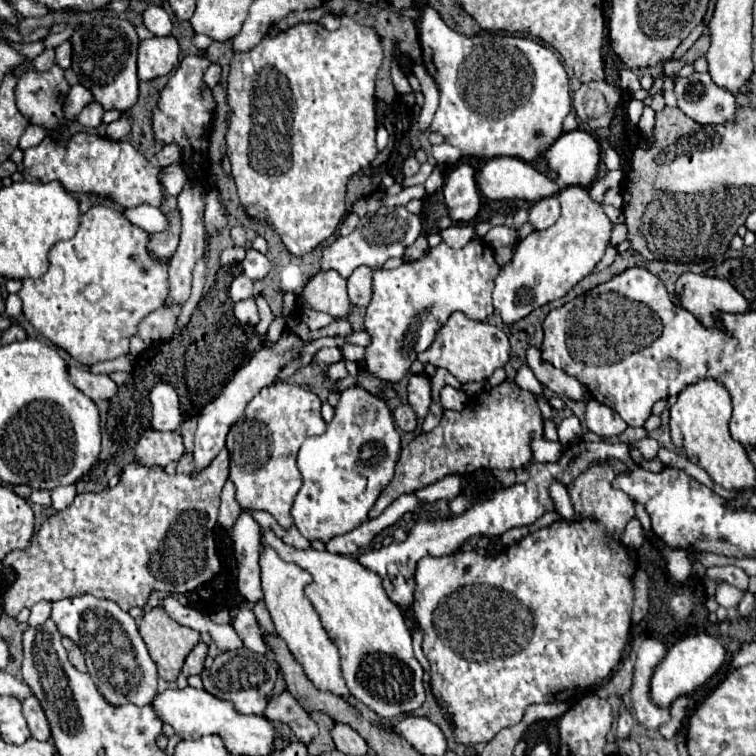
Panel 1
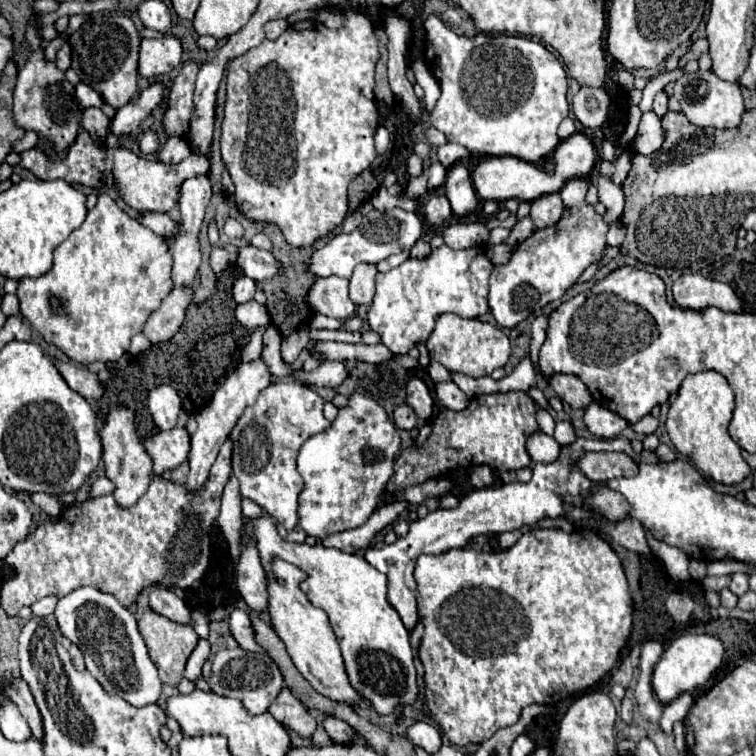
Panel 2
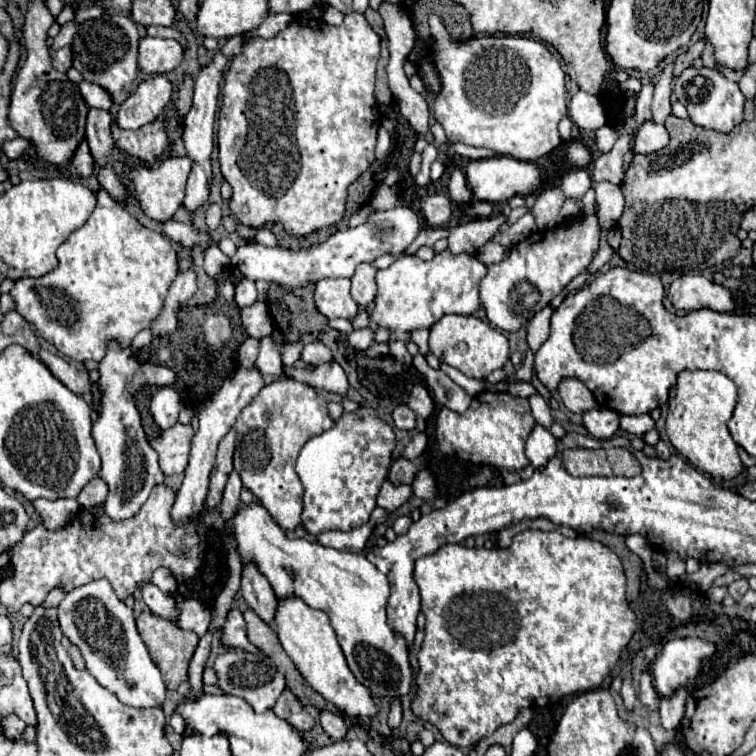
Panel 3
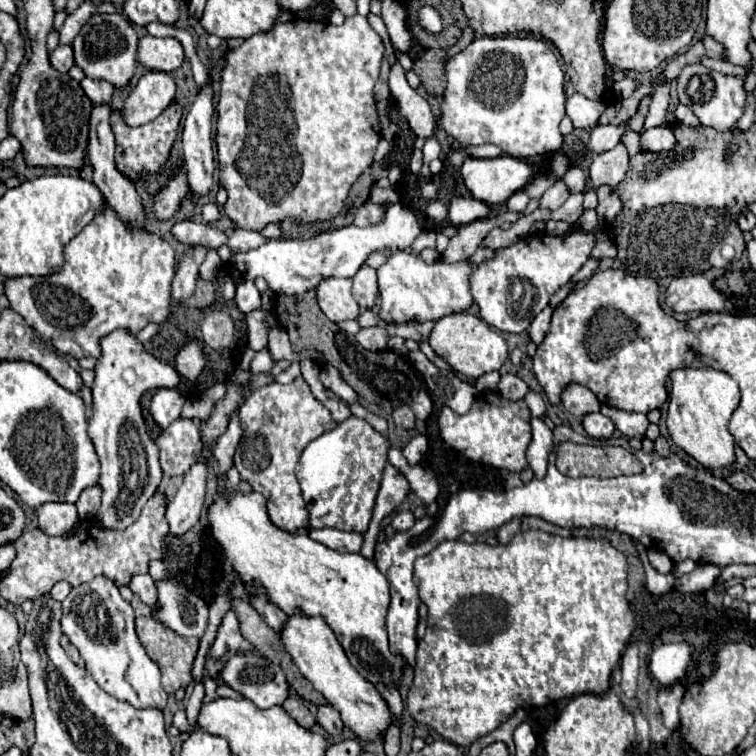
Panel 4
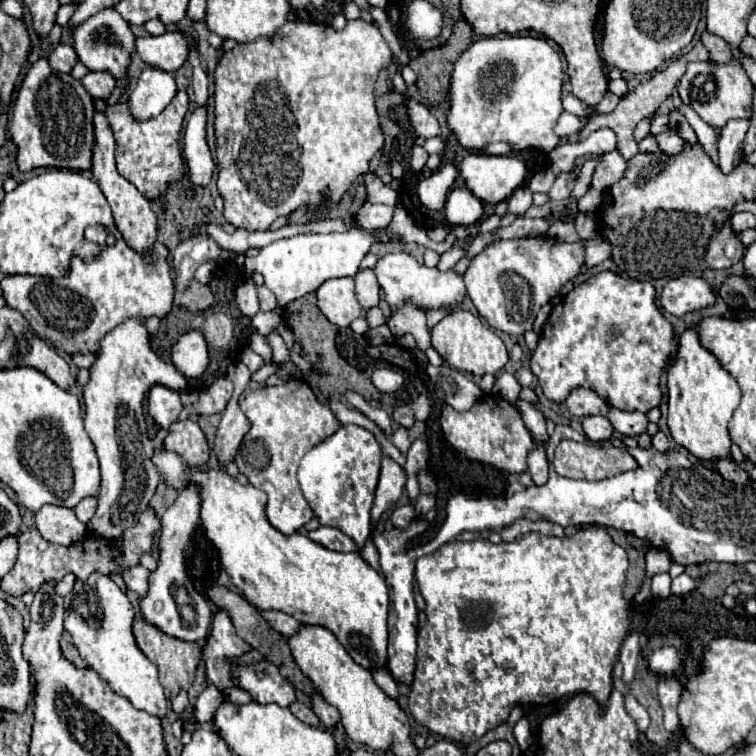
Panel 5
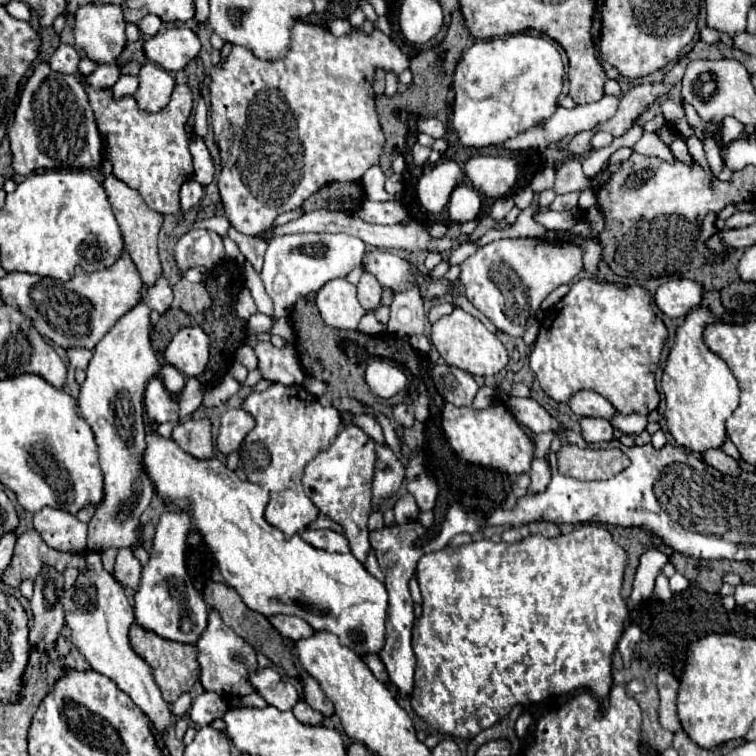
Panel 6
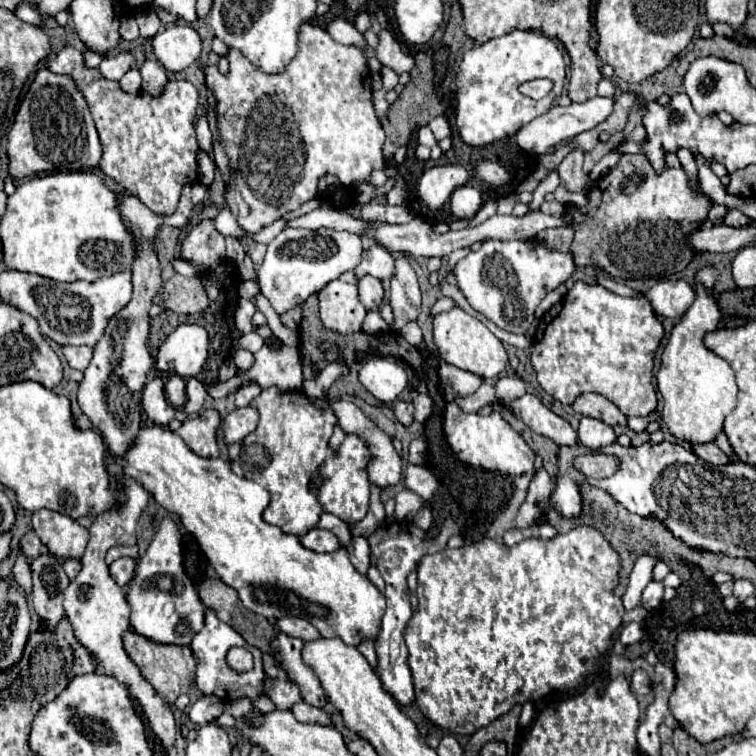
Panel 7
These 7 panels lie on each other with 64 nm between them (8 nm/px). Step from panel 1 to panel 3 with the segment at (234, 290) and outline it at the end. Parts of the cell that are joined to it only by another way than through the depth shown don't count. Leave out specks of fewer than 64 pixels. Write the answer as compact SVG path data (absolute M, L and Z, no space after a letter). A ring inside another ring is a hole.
M242 280L236 284L236 296L234 296L238 308L246 308L258 302L258 294L256 294L256 286L252 280Z

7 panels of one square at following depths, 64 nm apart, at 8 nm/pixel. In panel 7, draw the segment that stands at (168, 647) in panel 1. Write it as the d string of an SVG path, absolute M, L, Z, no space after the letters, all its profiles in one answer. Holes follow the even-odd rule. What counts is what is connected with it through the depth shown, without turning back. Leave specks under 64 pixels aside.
M128 630L122 640L124 640L126 654L132 658L132 662L136 662L136 666L140 666L140 674L144 674L144 680L148 680L154 686L156 694L160 694L168 706L174 704L180 694L188 694L190 692L190 688L194 684L196 660L194 660L194 656L192 656L188 646L154 644L154 642L134 634L132 630Z

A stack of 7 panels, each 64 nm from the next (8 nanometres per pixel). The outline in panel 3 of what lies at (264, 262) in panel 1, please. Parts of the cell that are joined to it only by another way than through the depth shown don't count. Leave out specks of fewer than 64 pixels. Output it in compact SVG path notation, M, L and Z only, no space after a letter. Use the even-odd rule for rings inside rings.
M396 206L386 212L374 212L366 224L356 228L344 228L328 236L326 242L308 248L284 248L284 246L262 246L262 244L244 244L231 257L236 266L248 280L266 280L282 288L302 288L306 284L316 284L322 278L352 278L354 270L362 262L372 262L382 254L402 254L418 236L420 222L418 216L406 208Z

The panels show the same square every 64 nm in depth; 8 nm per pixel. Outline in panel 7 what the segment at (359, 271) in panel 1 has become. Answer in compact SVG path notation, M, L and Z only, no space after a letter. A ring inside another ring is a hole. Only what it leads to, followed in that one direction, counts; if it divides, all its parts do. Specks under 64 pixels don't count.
M364 276L358 280L358 290L360 290L360 302L366 306L366 310L378 310L382 304L384 288L382 282L374 276Z

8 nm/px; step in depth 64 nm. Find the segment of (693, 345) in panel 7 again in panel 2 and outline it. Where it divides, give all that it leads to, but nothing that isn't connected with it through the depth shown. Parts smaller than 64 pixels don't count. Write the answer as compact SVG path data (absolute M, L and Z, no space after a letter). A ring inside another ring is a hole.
M706 370L684 378L666 418L666 430L674 448L684 458L688 458L704 476L720 484L740 484L752 472L740 456L740 446L728 434L732 410L734 394L728 380L718 372Z

